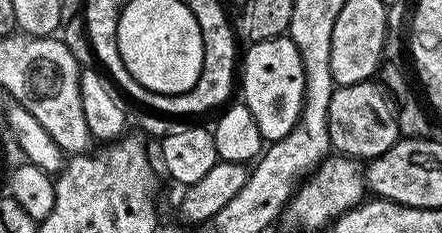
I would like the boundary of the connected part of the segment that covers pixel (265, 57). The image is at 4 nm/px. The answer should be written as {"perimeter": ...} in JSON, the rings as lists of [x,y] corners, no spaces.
{"perimeter":[[[287,35],[256,45],[248,44],[246,48],[241,57],[242,104],[247,105],[249,111],[253,111],[253,119],[257,119],[257,127],[264,142],[280,141],[285,135],[289,135],[289,131],[293,131],[301,115],[305,91],[301,55]]]}

